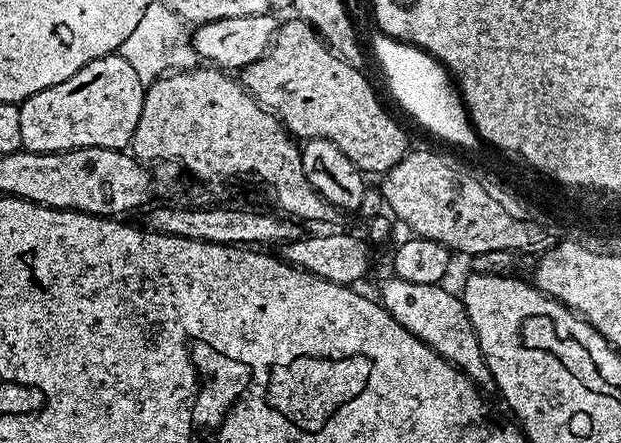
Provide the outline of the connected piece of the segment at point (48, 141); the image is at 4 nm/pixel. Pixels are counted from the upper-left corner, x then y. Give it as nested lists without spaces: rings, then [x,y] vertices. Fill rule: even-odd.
[[[119,52],[94,59],[86,63],[70,79],[46,87],[26,100],[19,102],[20,126],[22,127],[21,146],[30,153],[57,153],[82,147],[106,147],[107,149],[127,150],[132,144],[134,127],[138,127],[138,118],[142,116],[142,103],[146,83],[138,79],[134,67],[120,57]]]

